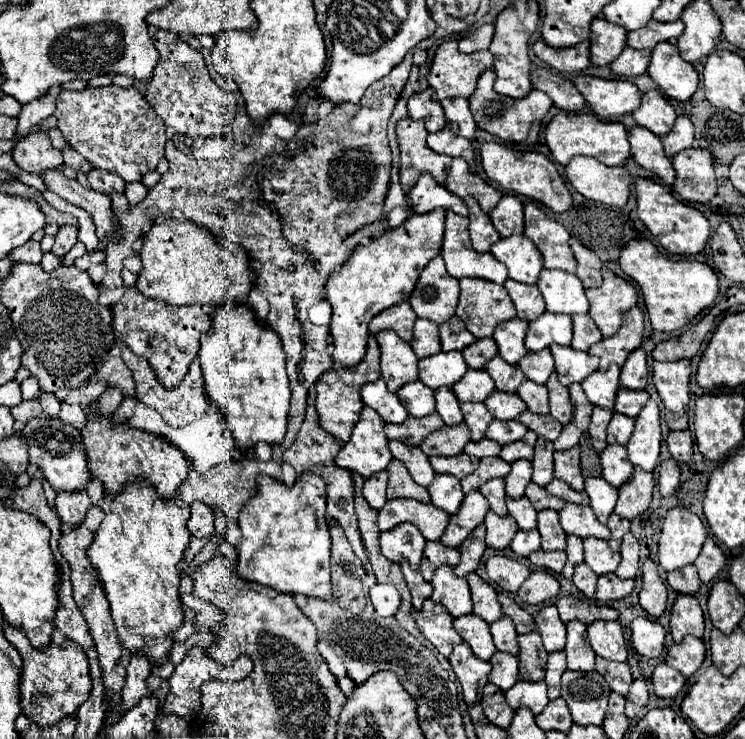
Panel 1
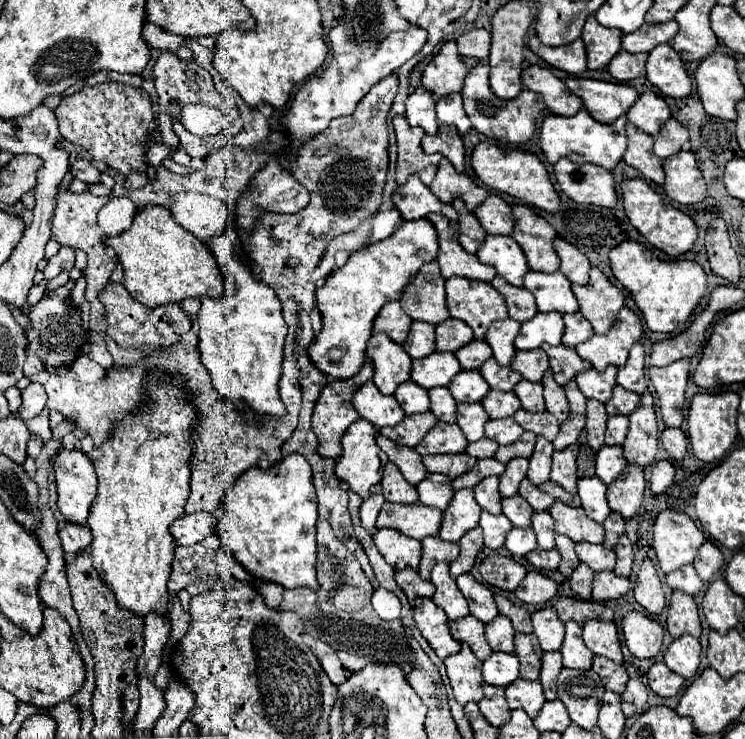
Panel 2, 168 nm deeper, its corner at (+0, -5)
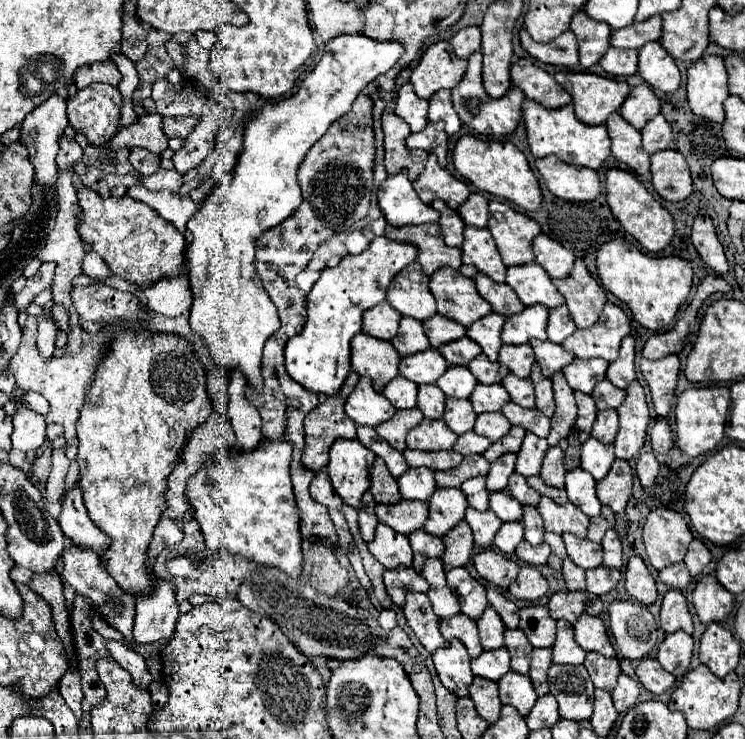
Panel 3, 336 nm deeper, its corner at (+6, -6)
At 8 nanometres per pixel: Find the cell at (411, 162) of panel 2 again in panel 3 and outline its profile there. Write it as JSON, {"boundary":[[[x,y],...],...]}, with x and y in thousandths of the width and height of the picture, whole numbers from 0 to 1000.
{"boundary":[[[529,152],[513,154],[513,176],[515,176],[515,227],[518,233],[534,235],[537,230],[548,230],[548,244],[556,246],[569,230],[574,206],[545,200],[542,189],[550,181],[550,173]]]}

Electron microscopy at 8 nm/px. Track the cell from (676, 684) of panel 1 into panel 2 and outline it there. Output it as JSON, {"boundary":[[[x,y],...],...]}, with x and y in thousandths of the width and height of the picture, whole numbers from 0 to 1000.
{"boundary":[[[889,894],[878,897],[870,905],[870,927],[886,943],[905,943],[905,940],[910,940],[915,924],[918,924],[918,919],[913,913],[902,911]]]}

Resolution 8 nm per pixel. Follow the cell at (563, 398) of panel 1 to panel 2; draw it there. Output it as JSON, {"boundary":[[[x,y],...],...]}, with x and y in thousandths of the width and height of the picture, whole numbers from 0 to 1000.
{"boundary":[[[733,502],[730,513],[728,513],[728,524],[730,524],[730,540],[733,540],[733,553],[736,559],[741,559],[749,572],[754,572],[757,567],[762,567],[762,543],[760,543],[760,532],[757,526],[744,516],[744,507],[738,502]]]}

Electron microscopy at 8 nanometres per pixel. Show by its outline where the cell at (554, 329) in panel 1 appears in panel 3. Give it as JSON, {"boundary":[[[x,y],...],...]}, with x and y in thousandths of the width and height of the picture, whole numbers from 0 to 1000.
{"boundary":[[[728,411],[706,414],[701,422],[679,430],[679,438],[674,444],[674,463],[677,465],[706,465],[714,457],[733,460],[733,436],[736,436],[733,414]]]}

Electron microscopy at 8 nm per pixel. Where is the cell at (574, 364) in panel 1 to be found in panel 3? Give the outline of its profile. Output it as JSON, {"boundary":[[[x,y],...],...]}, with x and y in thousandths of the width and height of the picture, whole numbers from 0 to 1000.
{"boundary":[[[717,460],[711,463],[719,479],[719,490],[728,498],[728,506],[733,506],[733,512],[738,512],[741,506],[752,503],[757,495],[762,495],[770,487],[770,479],[754,474],[752,465],[736,463],[736,460]]]}

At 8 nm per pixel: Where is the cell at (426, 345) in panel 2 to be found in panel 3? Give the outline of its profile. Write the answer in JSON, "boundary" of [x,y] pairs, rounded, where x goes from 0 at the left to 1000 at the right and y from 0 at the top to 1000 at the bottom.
{"boundary":[[[542,428],[537,433],[537,444],[534,444],[534,452],[526,460],[526,465],[537,482],[550,482],[550,479],[577,471],[577,463],[569,452],[566,436],[558,430],[548,430],[548,428]]]}

